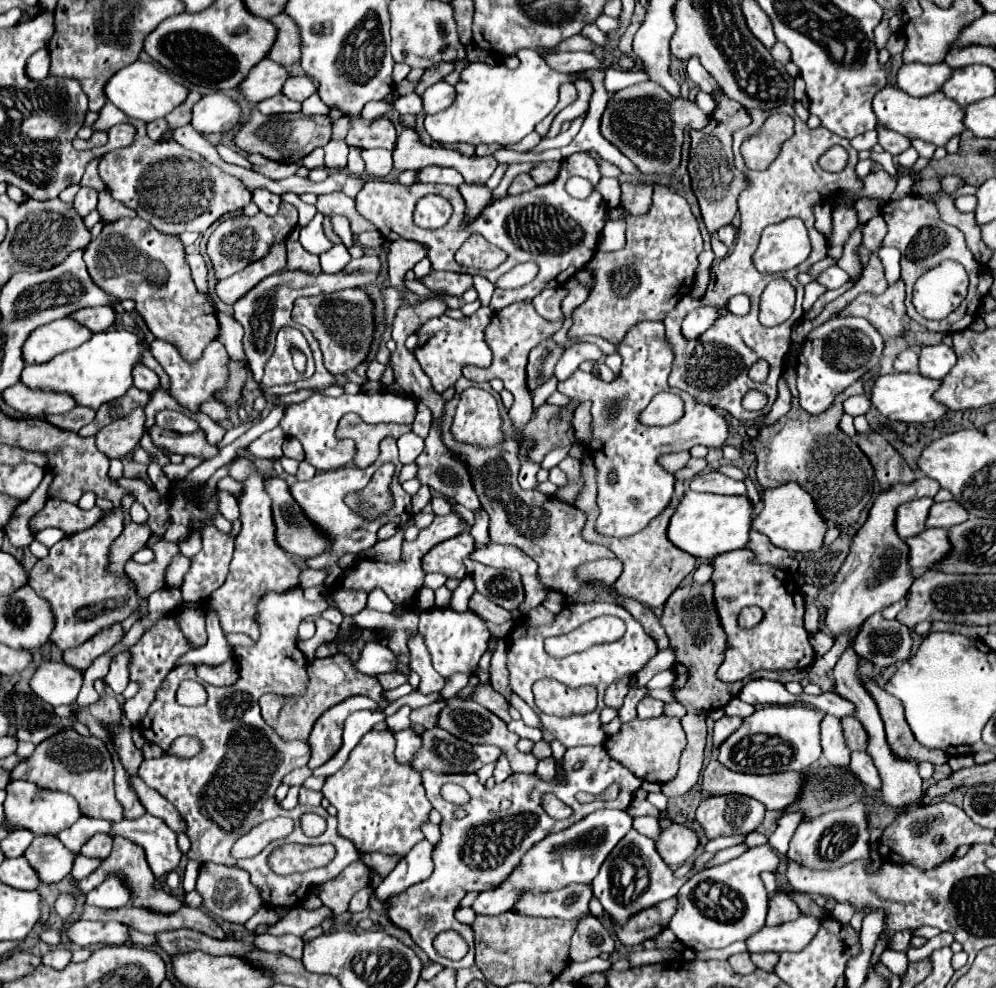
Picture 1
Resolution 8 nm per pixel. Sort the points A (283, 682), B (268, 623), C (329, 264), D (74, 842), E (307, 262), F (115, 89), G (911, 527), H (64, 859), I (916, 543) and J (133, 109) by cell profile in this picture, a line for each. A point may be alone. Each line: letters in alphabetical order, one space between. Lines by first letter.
A B
C
D
E
F J
G
H
I

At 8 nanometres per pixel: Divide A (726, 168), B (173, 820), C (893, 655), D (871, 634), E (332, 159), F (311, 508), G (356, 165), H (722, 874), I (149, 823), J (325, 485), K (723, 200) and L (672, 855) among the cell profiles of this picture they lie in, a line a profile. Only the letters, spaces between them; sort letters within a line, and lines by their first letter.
A K
B
C D
E
F J
G
H
I
L

